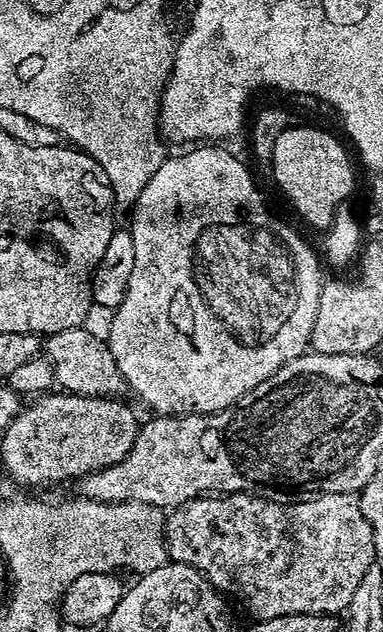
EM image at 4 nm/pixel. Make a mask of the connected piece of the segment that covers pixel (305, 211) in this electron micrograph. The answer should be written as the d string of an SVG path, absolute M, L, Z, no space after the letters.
M293 124L288 130L281 132L281 136L277 136L277 144L273 144L269 169L275 177L276 184L279 185L280 192L287 197L288 204L309 225L316 226L319 232L327 229L333 220L336 206L346 203L355 190L355 170L351 167L352 155L348 147L344 146L327 130L318 130L315 126L299 126L299 124Z

